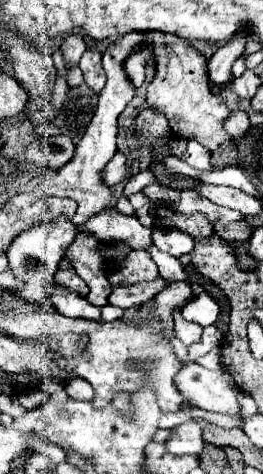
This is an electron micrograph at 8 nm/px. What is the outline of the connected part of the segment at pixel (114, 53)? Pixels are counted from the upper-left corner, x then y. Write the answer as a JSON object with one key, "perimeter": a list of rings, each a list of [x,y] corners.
{"perimeter":[[[136,32],[136,34],[126,34],[122,36],[120,42],[114,42],[112,46],[108,46],[108,50],[102,56],[102,66],[106,72],[106,88],[100,94],[98,100],[98,110],[86,130],[86,134],[82,136],[80,144],[76,146],[76,154],[74,158],[62,166],[62,170],[56,172],[54,178],[50,178],[46,184],[42,184],[36,190],[38,198],[44,196],[64,196],[64,198],[72,198],[78,202],[78,210],[72,218],[72,224],[80,226],[82,222],[86,222],[88,218],[102,214],[102,212],[110,212],[116,208],[116,204],[112,202],[112,190],[110,186],[106,186],[102,174],[104,174],[104,166],[108,164],[108,160],[116,154],[116,136],[118,136],[118,116],[122,114],[122,110],[128,106],[128,102],[134,98],[134,86],[130,84],[126,72],[124,72],[124,58],[130,56],[142,42],[144,32]]]}

